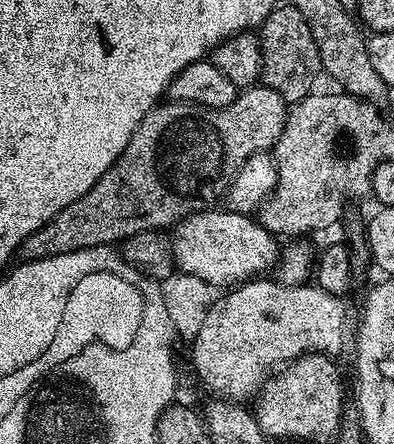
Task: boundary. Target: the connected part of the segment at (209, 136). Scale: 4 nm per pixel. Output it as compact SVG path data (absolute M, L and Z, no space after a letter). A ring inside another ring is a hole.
M267 86L243 89L236 95L234 102L230 102L230 106L221 108L204 108L201 104L179 102L157 104L148 111L146 118L142 118L142 122L138 122L138 130L134 130L130 142L126 142L126 150L122 150L110 170L106 170L106 174L102 174L102 178L98 178L98 182L94 182L94 186L86 190L78 202L70 202L66 210L54 214L46 226L34 230L30 238L20 243L19 259L37 260L83 248L116 246L139 232L168 230L195 212L209 211L223 201L230 182L246 158L275 145L284 129L288 109L286 101Z

